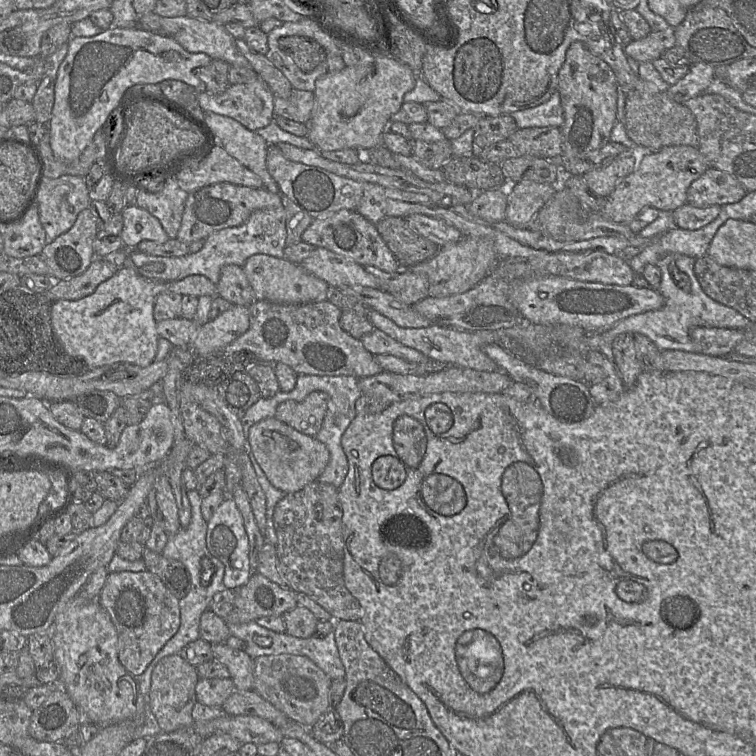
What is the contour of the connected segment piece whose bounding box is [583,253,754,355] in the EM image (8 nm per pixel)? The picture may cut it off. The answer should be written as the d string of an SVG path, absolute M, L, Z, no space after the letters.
M668 254L657 263L661 270L658 292L665 302L662 308L629 316L598 334L585 333L583 352L599 351L611 355L612 343L621 334L642 334L649 338L660 351L681 350L696 352L689 332L693 327L743 329L754 324L733 308L710 298L703 290L695 275L696 259L682 254Z

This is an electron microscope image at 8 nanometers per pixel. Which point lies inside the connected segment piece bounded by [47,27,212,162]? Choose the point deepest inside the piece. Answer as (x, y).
(97, 72)

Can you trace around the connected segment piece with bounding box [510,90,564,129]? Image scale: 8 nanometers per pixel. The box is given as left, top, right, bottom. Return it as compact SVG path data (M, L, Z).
M558 90L546 102L519 110L510 114L516 121L519 129L529 127L561 127L564 122L564 113L561 97Z

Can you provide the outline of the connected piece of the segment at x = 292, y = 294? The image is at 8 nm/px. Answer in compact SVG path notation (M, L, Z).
M265 254L250 256L242 266L258 301L278 304L307 304L328 299L332 288L322 279L308 272L299 264L285 258L276 258Z

